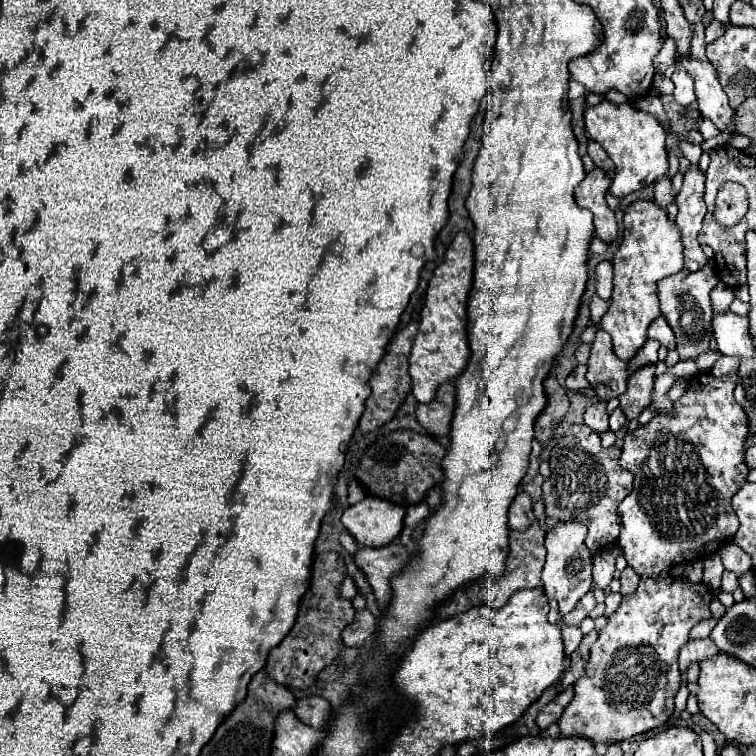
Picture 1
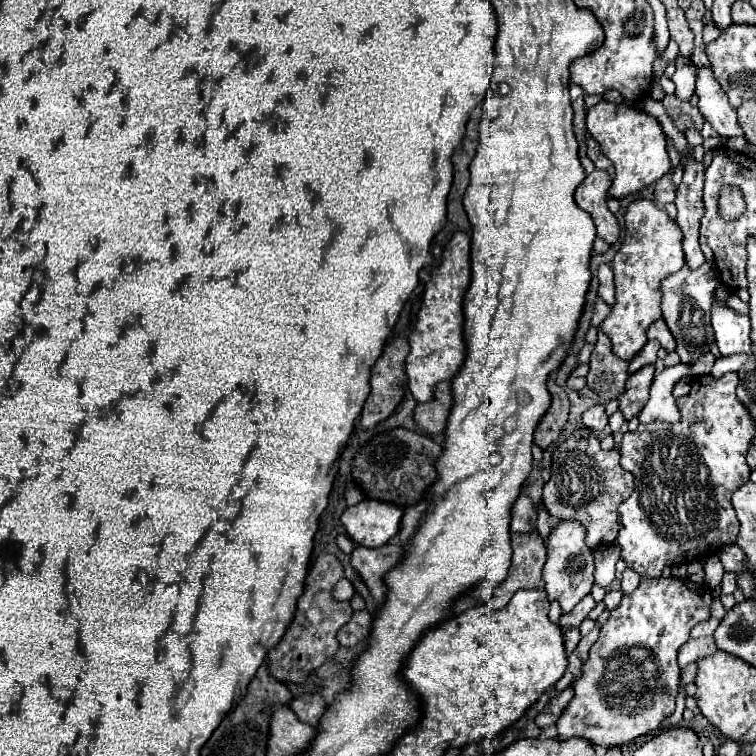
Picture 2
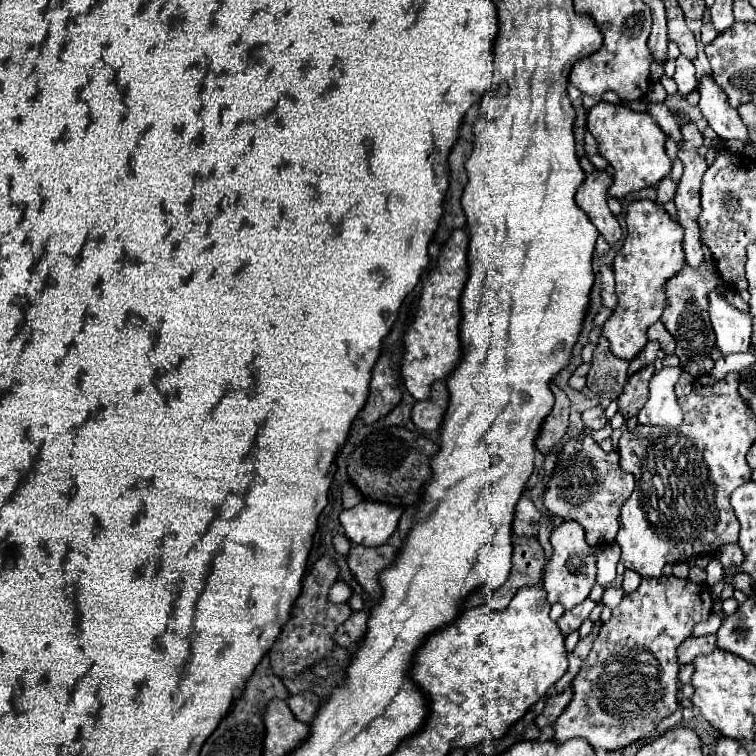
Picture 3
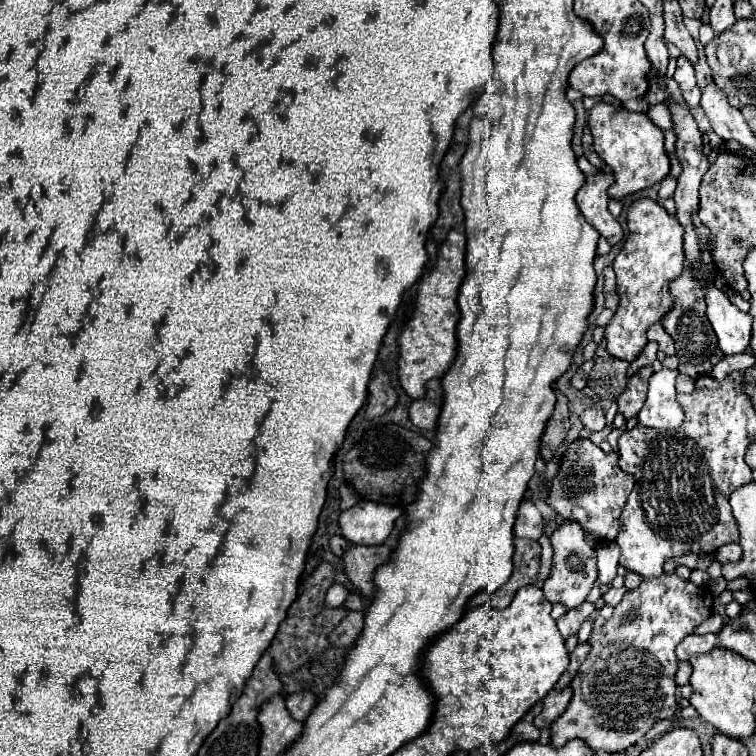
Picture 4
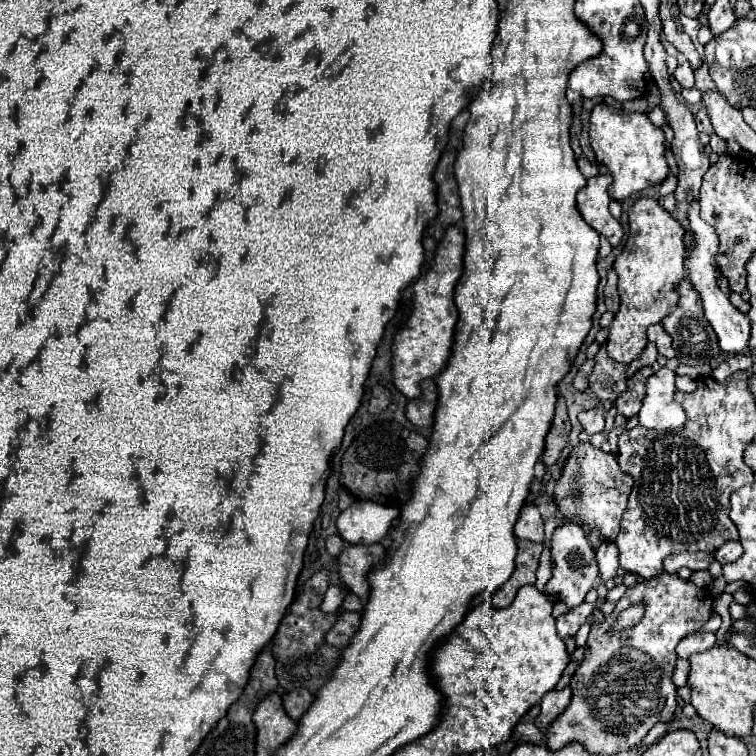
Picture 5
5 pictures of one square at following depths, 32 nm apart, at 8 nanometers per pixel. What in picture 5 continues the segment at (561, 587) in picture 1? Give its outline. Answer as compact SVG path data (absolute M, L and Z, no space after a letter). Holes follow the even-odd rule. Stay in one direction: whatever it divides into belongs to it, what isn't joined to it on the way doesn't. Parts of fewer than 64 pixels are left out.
M564 522L562 526L558 526L552 536L552 578L546 584L546 594L552 600L562 600L570 608L574 608L584 602L584 596L594 586L596 576L598 576L596 554L584 530L576 522Z

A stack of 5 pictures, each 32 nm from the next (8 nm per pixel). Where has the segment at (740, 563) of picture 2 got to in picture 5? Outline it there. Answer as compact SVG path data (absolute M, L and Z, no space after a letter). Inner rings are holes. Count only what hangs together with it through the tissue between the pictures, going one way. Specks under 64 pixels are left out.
M738 540L726 542L726 544L722 544L722 546L714 552L714 558L716 558L720 564L736 562L740 556L742 556L742 544L740 544Z

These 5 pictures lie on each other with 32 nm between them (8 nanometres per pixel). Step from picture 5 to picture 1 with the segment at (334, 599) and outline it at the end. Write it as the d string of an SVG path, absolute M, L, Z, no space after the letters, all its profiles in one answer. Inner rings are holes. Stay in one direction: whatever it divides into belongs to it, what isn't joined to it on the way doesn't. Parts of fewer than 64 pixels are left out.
M344 578L342 580L342 584L340 584L340 588L338 588L338 594L340 594L340 598L346 598L346 600L352 600L354 596L356 596L356 586L354 586L354 582L352 582L352 578Z

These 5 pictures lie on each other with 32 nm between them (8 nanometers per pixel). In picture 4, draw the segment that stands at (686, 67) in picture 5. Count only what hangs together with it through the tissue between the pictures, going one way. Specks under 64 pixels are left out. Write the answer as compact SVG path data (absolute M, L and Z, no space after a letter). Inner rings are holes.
M678 56L678 68L676 68L674 80L680 84L682 90L692 90L696 86L694 66L688 64L688 60L684 60L684 56Z

